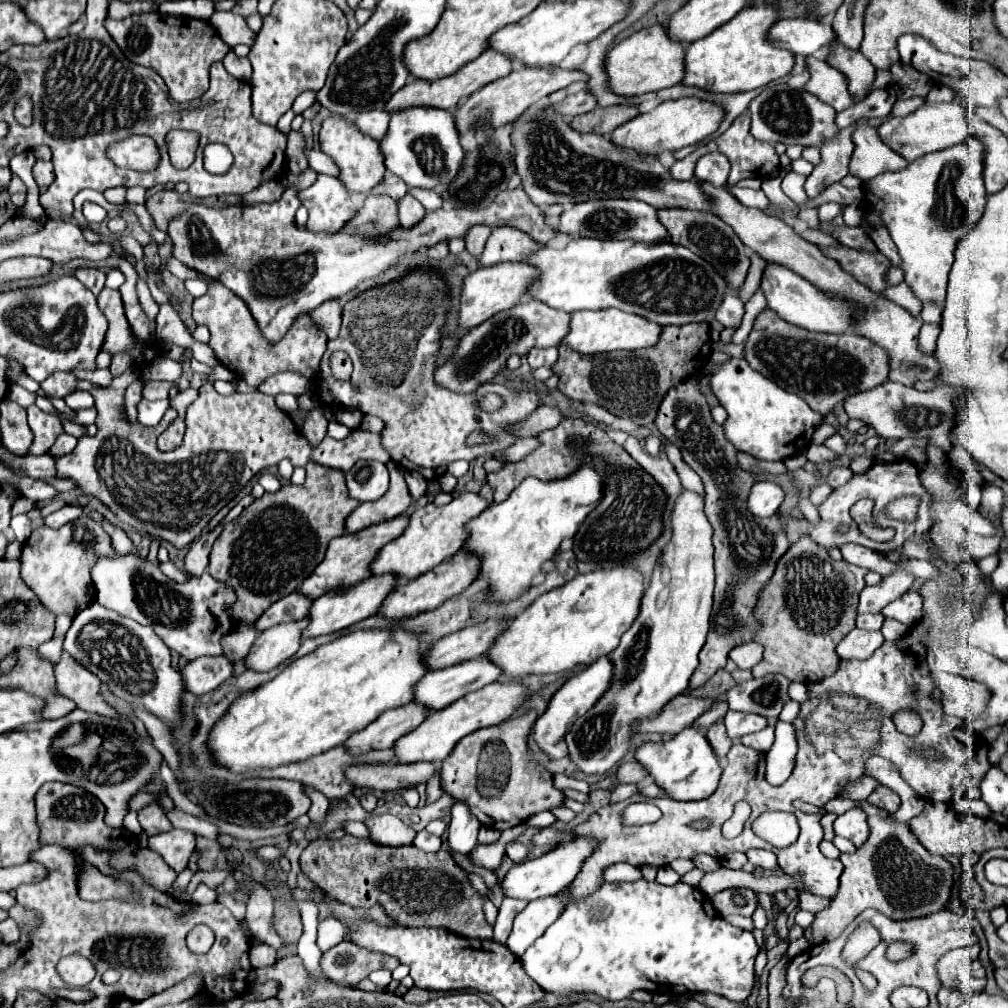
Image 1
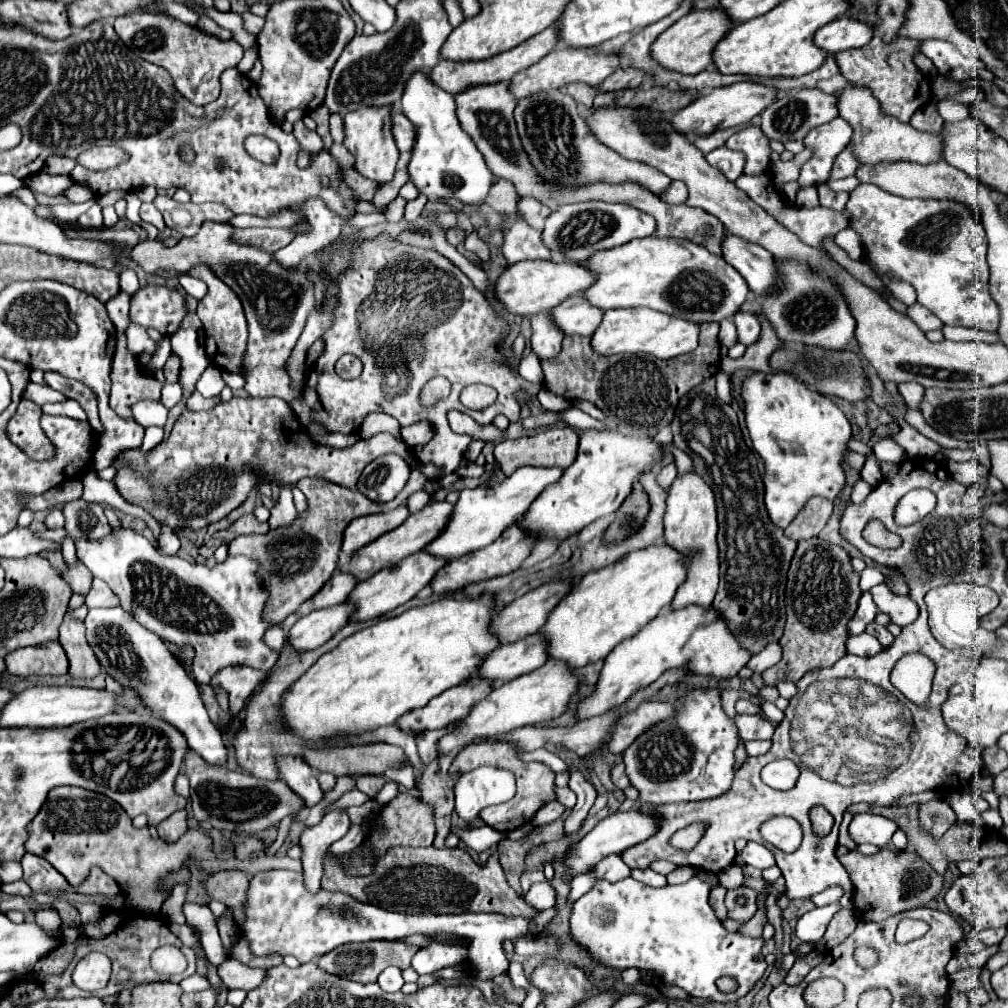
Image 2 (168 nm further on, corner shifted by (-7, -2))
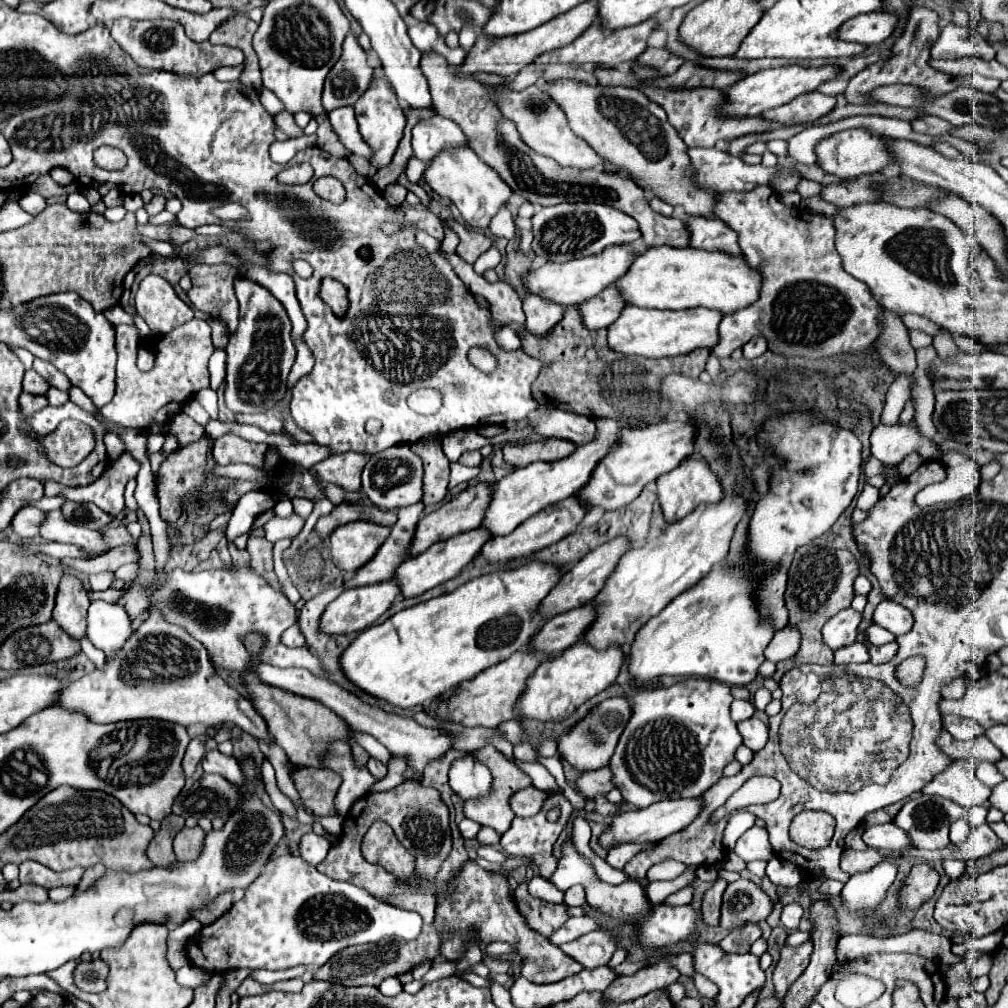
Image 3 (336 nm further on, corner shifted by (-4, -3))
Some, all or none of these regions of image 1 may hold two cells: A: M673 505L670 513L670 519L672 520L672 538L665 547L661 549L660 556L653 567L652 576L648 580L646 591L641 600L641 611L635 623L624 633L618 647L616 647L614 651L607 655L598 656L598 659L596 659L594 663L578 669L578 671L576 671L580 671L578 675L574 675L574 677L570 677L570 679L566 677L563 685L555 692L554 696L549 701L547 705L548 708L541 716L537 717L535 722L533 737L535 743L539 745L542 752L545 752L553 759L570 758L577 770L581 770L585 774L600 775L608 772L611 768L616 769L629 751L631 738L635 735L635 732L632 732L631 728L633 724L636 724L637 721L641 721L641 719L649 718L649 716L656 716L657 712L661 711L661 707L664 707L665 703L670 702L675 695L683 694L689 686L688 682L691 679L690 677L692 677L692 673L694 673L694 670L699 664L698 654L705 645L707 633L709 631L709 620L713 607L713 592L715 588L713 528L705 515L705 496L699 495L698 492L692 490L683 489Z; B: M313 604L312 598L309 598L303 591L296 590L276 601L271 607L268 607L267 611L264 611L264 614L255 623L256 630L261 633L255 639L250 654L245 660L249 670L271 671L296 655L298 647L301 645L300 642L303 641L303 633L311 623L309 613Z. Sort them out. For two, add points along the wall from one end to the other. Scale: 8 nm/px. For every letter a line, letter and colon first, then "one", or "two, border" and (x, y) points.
A: two, border (609, 654), (613, 673), (607, 689), (595, 705), (573, 723), (564, 736), (569, 757)
B: two, border (308, 616), (278, 623), (261, 632)

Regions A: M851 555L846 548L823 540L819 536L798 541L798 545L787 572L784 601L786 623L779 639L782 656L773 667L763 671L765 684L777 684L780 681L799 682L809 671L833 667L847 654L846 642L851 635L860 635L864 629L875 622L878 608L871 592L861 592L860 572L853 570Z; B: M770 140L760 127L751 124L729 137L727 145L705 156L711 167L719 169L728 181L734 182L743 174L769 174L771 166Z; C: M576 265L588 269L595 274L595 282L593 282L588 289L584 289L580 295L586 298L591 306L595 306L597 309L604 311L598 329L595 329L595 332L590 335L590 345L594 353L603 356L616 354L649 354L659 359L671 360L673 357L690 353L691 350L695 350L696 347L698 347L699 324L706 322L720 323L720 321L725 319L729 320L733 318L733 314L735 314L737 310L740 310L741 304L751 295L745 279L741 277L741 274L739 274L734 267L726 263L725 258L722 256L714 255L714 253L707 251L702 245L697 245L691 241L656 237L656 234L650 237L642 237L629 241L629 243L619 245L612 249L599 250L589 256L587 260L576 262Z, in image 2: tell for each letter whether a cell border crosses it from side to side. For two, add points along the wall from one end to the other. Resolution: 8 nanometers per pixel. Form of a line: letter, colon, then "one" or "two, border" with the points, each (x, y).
A: two, border (862, 592), (857, 601), (854, 614), (847, 626), (847, 632), (850, 635)
B: two, border (727, 145), (729, 148), (738, 150), (744, 155), (744, 173)
C: two, border (604, 312), (609, 308), (645, 306), (698, 324)

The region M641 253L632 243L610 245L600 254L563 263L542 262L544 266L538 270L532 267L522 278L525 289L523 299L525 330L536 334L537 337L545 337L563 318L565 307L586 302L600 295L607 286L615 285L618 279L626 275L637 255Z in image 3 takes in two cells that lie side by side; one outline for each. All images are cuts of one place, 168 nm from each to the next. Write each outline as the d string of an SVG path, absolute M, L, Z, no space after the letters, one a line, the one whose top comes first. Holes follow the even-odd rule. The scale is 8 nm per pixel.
M632 243L607 246L600 254L585 256L580 259L563 263L542 262L542 268L532 267L522 278L525 291L544 297L547 301L557 302L562 307L579 305L588 299L600 295L610 285L615 285L631 268L637 255L642 252L636 250Z
M525 291L523 299L523 312L525 314L525 330L545 337L563 318L565 307L557 302L547 301L546 298L533 292Z

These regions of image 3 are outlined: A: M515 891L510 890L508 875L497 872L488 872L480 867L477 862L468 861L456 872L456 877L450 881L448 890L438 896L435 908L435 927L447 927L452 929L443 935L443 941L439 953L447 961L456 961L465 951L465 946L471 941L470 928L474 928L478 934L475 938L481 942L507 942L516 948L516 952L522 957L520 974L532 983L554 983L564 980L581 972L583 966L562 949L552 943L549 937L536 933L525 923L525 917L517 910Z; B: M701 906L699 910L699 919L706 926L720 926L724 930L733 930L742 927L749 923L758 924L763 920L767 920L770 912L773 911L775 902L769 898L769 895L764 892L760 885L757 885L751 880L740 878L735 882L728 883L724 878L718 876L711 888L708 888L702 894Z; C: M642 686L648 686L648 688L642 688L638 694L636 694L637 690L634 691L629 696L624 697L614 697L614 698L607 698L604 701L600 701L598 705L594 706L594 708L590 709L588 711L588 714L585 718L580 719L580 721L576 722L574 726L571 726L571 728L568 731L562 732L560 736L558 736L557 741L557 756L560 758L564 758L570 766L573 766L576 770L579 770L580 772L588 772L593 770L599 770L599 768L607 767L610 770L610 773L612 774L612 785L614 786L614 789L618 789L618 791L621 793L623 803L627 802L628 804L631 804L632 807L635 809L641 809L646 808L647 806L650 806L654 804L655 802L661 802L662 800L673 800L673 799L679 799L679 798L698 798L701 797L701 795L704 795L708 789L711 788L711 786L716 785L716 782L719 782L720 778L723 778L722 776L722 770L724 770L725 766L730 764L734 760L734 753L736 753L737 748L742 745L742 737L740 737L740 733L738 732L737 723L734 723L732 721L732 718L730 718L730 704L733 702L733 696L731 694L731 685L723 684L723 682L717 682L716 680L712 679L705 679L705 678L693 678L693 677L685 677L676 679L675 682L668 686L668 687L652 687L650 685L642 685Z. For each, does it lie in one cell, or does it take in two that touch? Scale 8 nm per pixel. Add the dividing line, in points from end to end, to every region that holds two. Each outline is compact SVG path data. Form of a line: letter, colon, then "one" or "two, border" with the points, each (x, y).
A: one
B: two, border (728, 883), (722, 894), (719, 925)
C: two, border (626, 696), (626, 701), (630, 705), (630, 714), (617, 739), (607, 767)

